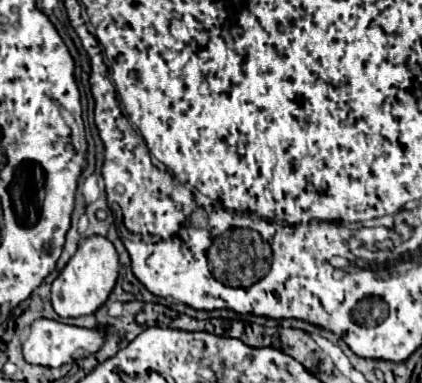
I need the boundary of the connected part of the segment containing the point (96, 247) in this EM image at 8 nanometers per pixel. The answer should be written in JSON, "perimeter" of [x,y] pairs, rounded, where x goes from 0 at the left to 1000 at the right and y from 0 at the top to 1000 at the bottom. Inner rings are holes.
{"perimeter":[[[244,616],[206,621],[197,637],[187,637],[178,668],[121,742],[126,809],[145,830],[182,830],[230,815],[254,789],[263,757],[273,752],[277,721],[282,721],[282,668],[273,658],[273,642]]]}

